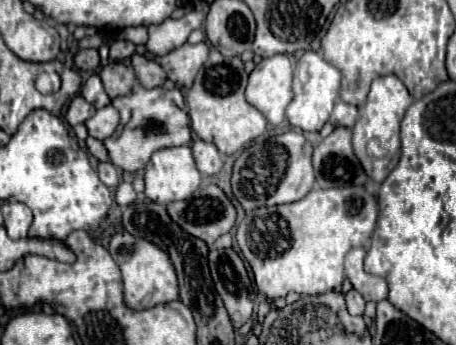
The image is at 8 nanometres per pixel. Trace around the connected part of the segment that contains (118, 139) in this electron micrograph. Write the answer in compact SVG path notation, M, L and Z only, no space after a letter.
M135 84L135 88L125 98L113 100L119 108L121 122L113 136L103 140L107 156L113 166L121 168L123 172L135 174L147 166L151 154L159 148L171 146L187 146L191 142L191 128L189 128L189 114L185 106L185 98L179 88L165 90L165 88L143 88Z

